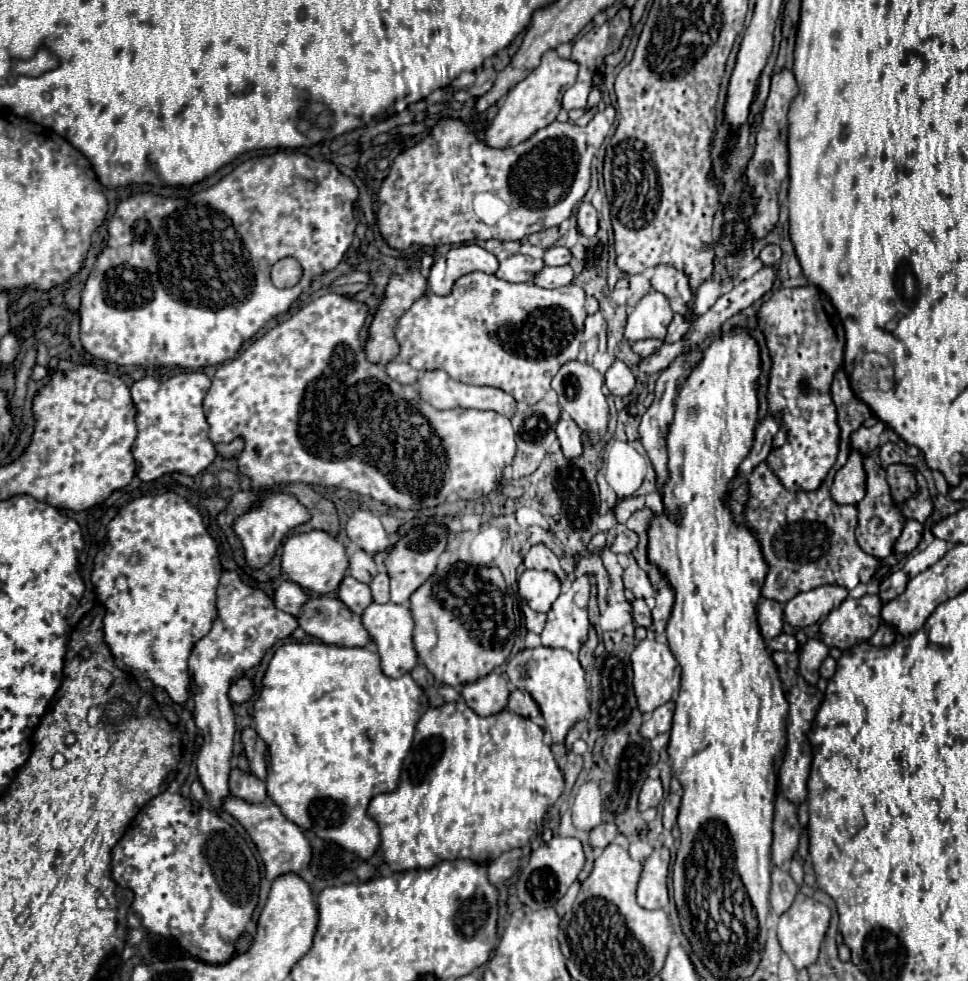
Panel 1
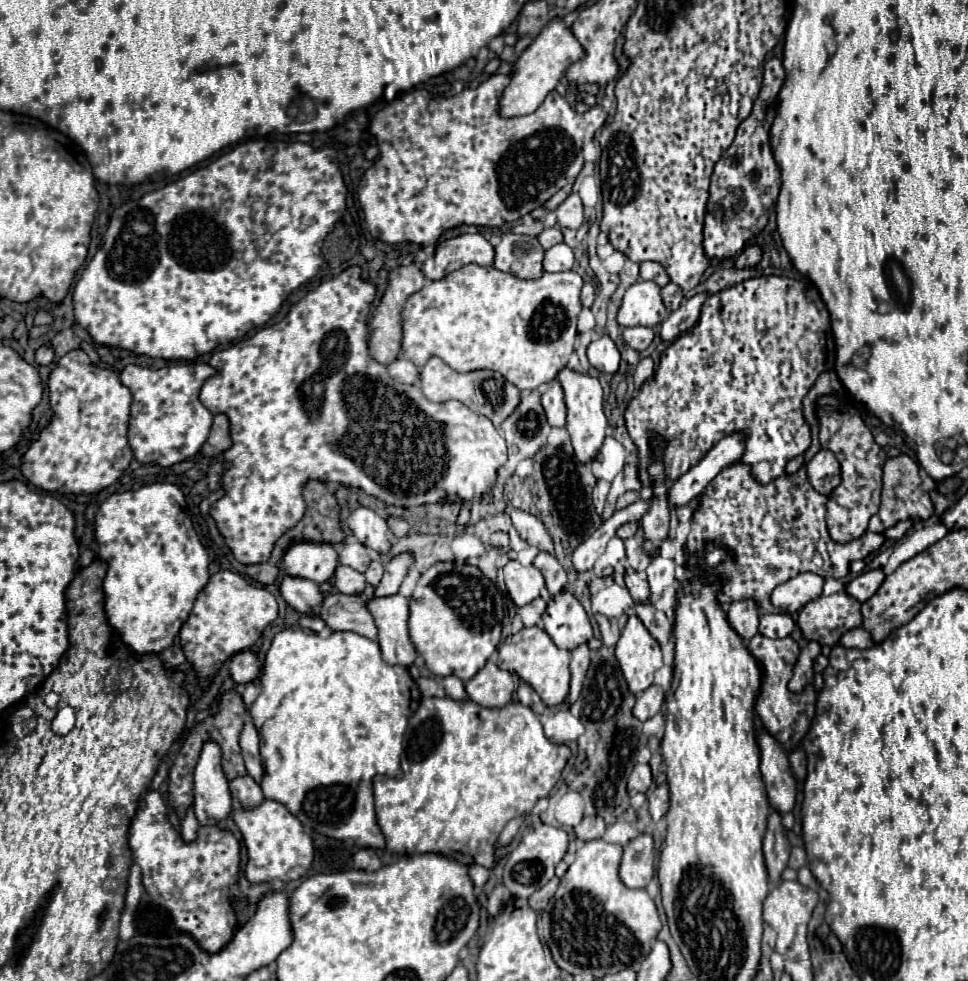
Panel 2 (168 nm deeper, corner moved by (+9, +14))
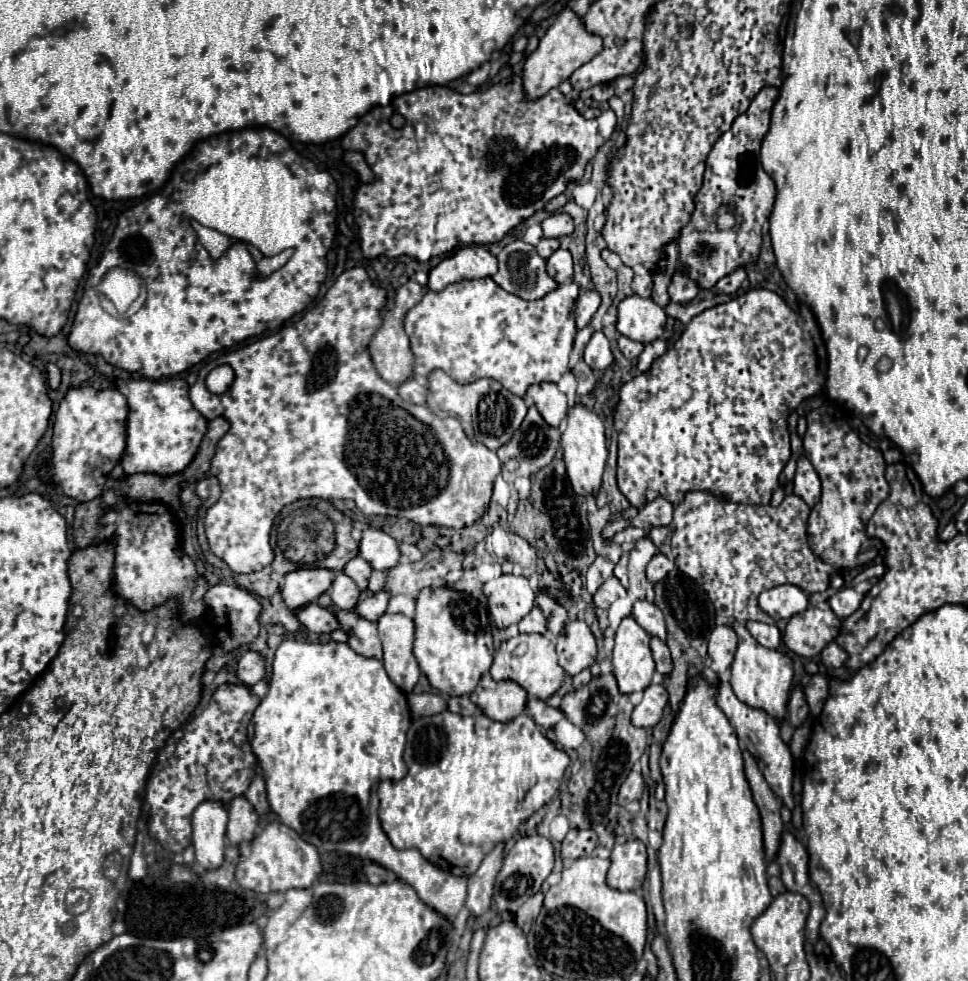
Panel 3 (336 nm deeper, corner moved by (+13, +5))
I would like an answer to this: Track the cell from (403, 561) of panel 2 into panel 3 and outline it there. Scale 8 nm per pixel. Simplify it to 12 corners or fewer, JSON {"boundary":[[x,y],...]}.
{"boundary":[[389,592],[369,594],[355,606],[355,614],[377,622],[387,610]]}

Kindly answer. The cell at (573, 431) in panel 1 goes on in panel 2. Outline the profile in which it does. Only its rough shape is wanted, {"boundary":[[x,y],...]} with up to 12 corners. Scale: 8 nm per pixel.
{"boundary":[[559,381],[541,397],[551,427],[565,427]]}

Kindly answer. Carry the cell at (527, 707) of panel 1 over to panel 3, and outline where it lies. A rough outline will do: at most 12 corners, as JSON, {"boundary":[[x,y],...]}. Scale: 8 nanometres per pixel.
{"boundary":[[529,700],[527,710],[535,724],[555,728],[565,718],[561,708],[543,700]]}

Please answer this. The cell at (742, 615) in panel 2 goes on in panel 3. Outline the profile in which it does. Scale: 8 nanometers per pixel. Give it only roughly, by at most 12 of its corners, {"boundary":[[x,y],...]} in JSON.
{"boundary":[[717,626],[709,636],[709,668],[723,676],[737,650],[737,634]]}

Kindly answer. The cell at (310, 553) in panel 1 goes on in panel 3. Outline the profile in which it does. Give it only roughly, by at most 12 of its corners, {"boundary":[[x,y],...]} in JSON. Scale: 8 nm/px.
{"boundary":[[325,568],[289,572],[281,588],[287,608],[299,610],[331,586]]}

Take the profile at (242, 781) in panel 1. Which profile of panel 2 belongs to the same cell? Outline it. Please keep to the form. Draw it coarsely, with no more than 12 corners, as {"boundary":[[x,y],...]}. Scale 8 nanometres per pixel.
{"boundary":[[249,775],[231,779],[229,791],[243,807],[265,799]]}

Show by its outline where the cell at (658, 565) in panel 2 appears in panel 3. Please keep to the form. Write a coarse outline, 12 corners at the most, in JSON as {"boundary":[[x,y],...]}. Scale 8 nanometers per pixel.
{"boundary":[[657,552],[647,564],[647,580],[651,584],[663,580],[671,562]]}

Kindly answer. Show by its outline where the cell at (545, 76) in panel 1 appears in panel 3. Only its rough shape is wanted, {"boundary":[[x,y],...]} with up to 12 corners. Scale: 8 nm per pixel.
{"boundary":[[563,10],[525,62],[529,100],[541,98],[603,50]]}

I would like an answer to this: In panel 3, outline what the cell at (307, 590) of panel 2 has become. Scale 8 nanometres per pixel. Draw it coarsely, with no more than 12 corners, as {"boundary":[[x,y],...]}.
{"boundary":[[317,602],[295,616],[307,630],[331,634],[339,620]]}

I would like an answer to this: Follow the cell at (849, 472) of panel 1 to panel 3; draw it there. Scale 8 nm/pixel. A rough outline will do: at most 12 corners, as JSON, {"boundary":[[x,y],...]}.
{"boundary":[[797,462],[793,492],[815,506],[821,482],[811,462]]}

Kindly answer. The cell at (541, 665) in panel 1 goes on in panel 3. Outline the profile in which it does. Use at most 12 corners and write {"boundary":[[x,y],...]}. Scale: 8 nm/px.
{"boundary":[[541,634],[501,642],[495,682],[513,680],[547,700],[565,670],[555,644]]}

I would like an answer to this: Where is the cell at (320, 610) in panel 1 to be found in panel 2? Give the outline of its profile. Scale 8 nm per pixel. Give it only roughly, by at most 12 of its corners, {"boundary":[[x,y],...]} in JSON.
{"boundary":[[331,593],[319,617],[331,631],[367,639],[377,629],[359,595]]}

